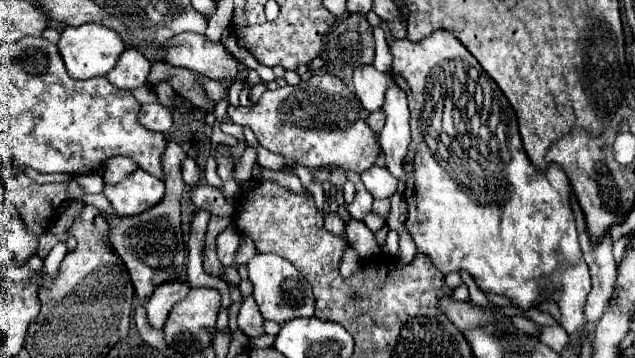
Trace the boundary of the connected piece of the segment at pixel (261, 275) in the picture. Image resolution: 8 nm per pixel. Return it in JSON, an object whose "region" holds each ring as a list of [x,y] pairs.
{"region":[[[257,253],[249,263],[247,263],[247,273],[249,281],[253,283],[253,299],[257,301],[257,307],[263,315],[263,319],[285,323],[295,317],[313,317],[315,311],[315,299],[311,293],[311,285],[303,277],[303,273],[287,259],[279,255],[269,255],[269,253]]]}

